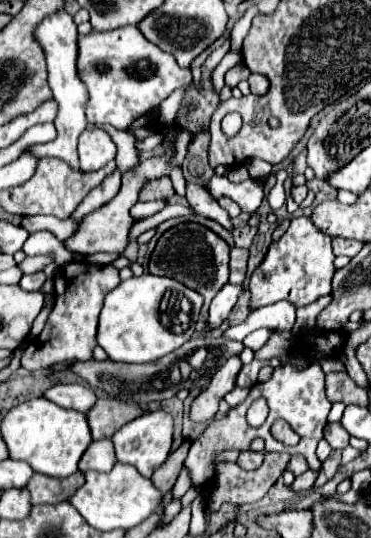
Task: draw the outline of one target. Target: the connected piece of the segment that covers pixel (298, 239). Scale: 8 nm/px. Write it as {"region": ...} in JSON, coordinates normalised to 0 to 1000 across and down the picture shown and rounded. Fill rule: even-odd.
{"region":[[[830,403],[787,407],[776,429],[728,455],[717,481],[674,515],[674,545],[679,545],[679,574],[706,567],[728,567],[744,559],[787,559],[798,571],[836,567],[868,548],[889,548],[895,541],[895,511],[900,511],[900,470],[889,455],[889,441],[857,429]]]}

